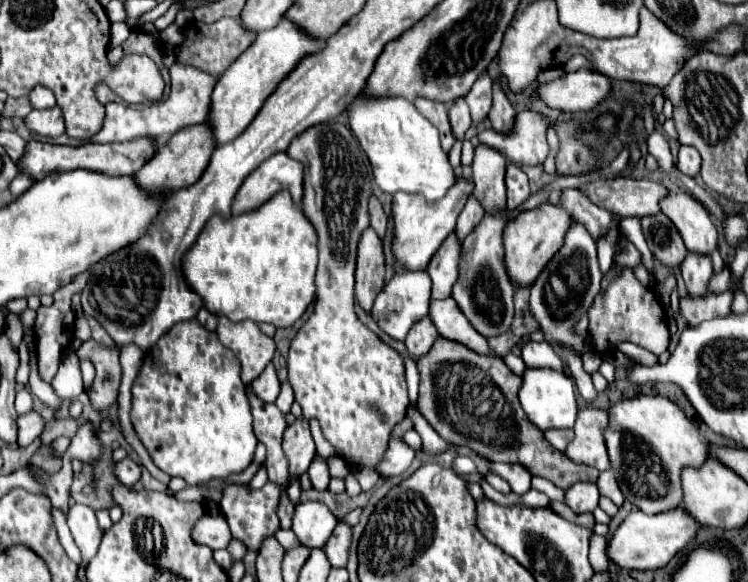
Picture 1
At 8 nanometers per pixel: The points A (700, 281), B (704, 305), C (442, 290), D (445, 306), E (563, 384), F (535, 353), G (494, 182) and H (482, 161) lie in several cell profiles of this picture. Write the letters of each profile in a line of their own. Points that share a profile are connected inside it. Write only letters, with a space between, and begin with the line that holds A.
A
B
C
D
E
F
G H

